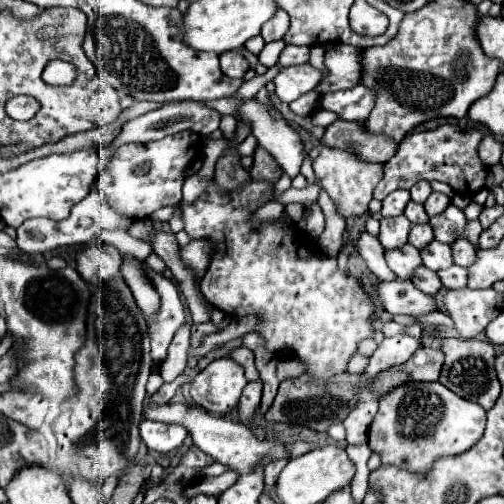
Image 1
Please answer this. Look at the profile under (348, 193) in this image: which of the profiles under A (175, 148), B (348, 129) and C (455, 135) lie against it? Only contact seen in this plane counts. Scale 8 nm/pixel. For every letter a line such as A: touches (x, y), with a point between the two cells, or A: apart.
A: apart
B: touches (351, 153)
C: touches (379, 181)

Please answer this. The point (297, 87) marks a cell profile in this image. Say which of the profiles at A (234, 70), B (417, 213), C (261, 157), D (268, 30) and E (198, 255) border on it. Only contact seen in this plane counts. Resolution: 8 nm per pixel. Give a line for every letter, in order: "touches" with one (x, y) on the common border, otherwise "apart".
A: apart
B: apart
C: apart
D: apart
E: apart

